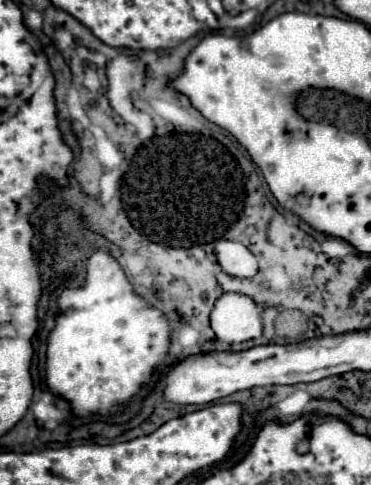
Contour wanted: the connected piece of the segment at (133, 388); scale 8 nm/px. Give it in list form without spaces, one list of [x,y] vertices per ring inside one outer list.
[[[95,249],[87,259],[85,283],[77,289],[63,289],[57,297],[57,321],[47,335],[47,387],[53,395],[69,403],[75,417],[113,415],[119,413],[141,387],[151,383],[155,367],[167,357],[171,327],[161,309],[135,293],[131,281],[125,277],[121,265],[105,249]]]

